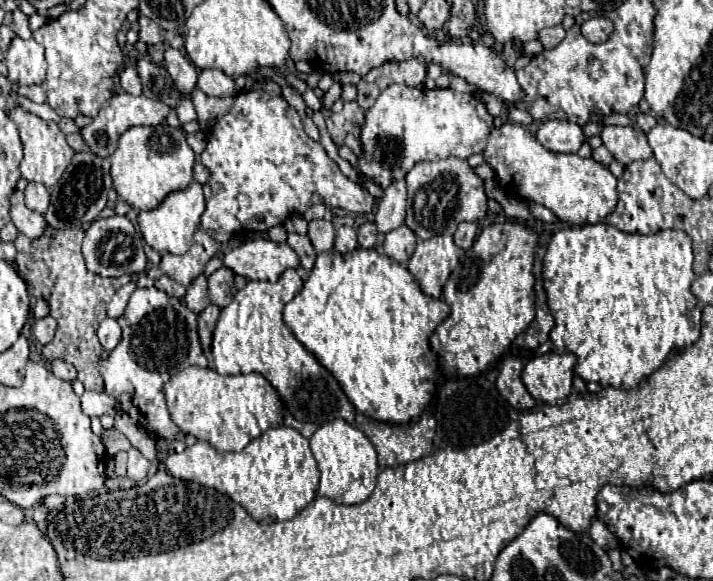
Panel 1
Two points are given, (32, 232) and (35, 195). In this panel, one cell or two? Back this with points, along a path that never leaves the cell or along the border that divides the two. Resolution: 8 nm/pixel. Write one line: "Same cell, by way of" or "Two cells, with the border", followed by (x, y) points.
Two cells, with the border (23, 193), (25, 195), (26, 207), (28, 207), (28, 209), (31, 209), (32, 211), (37, 211), (38, 213), (41, 213), (44, 216)

